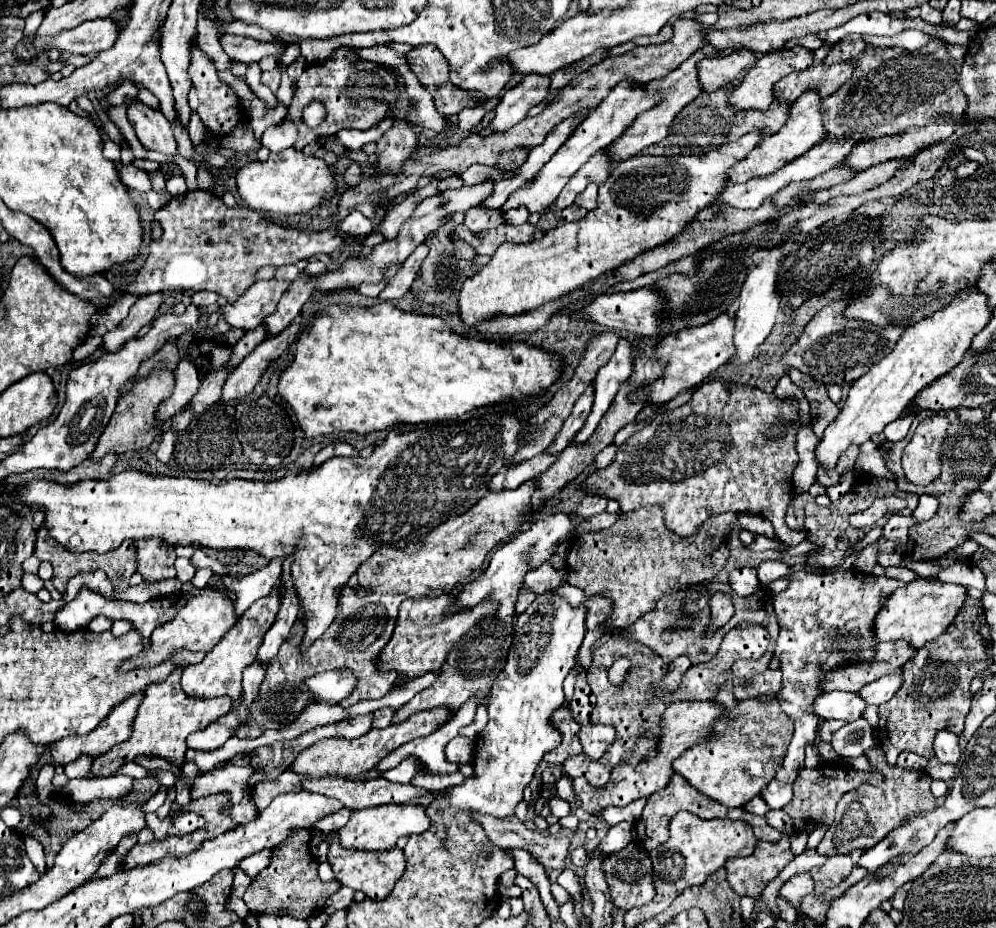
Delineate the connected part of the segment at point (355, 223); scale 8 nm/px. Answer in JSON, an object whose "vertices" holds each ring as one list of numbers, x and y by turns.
{"vertices":[[354,210,352,214,348,214,340,224,338,224,338,230,342,232,348,232,348,234,370,234,374,228,372,228,372,222,358,210]]}

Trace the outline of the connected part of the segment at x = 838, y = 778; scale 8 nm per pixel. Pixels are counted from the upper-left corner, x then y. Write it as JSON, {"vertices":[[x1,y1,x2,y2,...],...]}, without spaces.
{"vertices":[[822,764,818,768,802,768,800,770,800,776,796,778,796,784,794,784,794,798,790,800,790,804,784,806,784,812,792,818,792,824,794,824,794,830,796,832,814,832,816,828,822,828,822,826,830,826,832,820,834,820,834,810,836,810,836,804,840,800,840,796,860,784,880,784,884,782,884,776,880,776,880,772,872,772,872,774,866,774,862,770,856,770,856,774,852,770,844,770,836,764]]}

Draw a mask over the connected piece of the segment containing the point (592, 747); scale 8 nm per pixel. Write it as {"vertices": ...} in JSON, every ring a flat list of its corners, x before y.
{"vertices":[[586,724,580,728,580,742,584,754,588,754,590,760,600,760,600,756,606,752,614,738,616,730,608,724]]}

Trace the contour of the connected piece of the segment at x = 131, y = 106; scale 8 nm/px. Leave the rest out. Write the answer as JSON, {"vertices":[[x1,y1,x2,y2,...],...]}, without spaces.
{"vertices":[[130,100,126,108,128,122,134,126,138,140,144,148,164,152,164,154,176,154,176,138,172,134,172,128,166,120,166,116,160,110,154,110,140,100]]}

